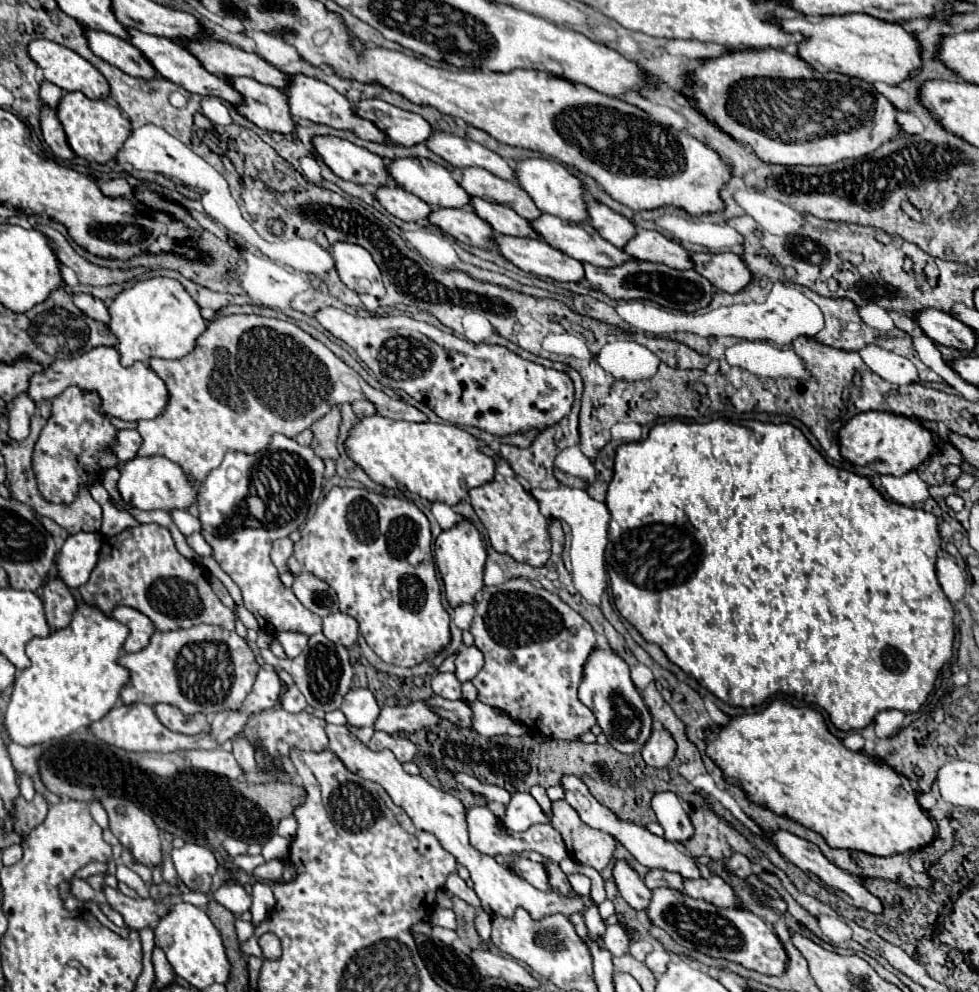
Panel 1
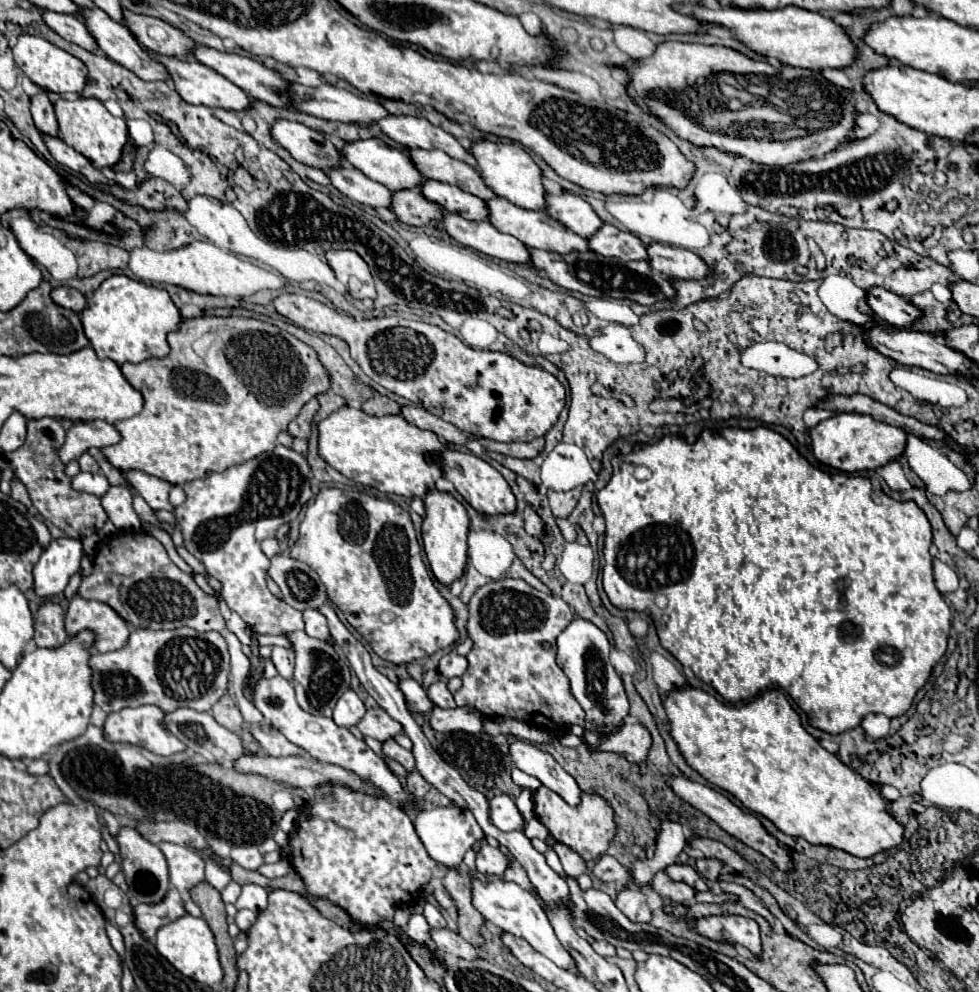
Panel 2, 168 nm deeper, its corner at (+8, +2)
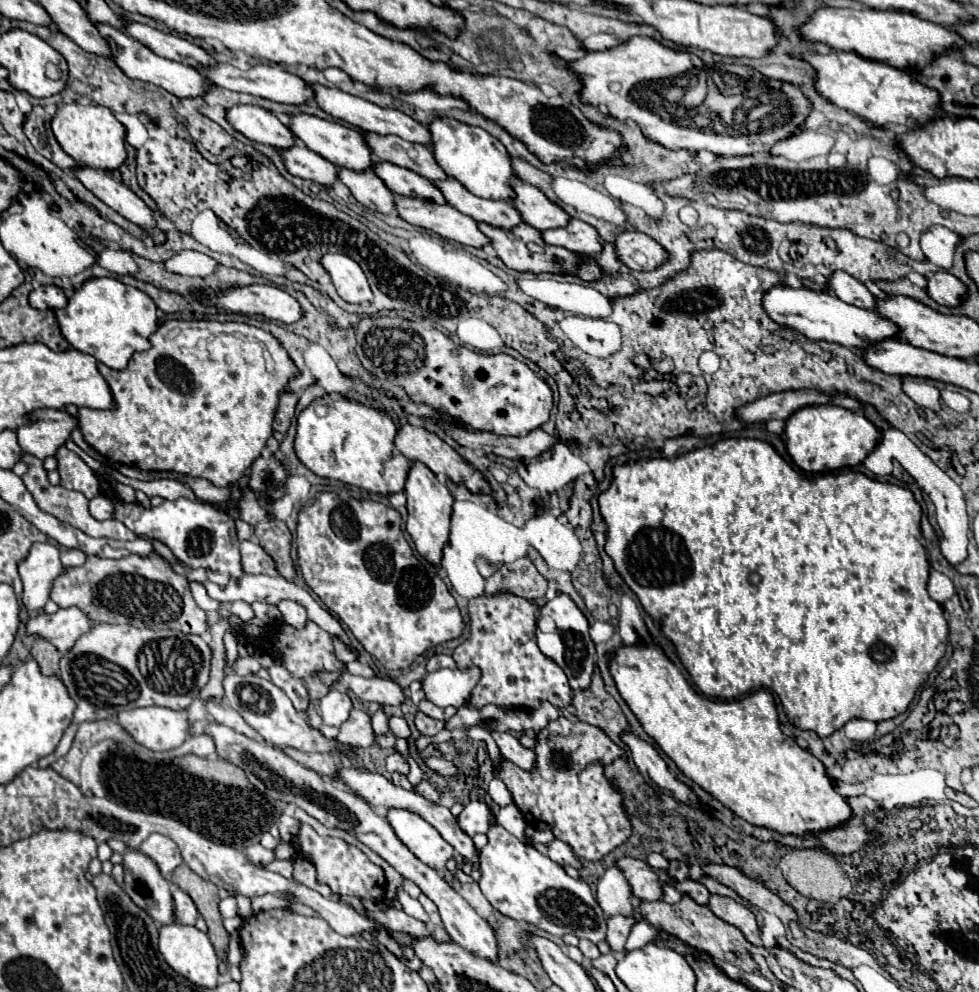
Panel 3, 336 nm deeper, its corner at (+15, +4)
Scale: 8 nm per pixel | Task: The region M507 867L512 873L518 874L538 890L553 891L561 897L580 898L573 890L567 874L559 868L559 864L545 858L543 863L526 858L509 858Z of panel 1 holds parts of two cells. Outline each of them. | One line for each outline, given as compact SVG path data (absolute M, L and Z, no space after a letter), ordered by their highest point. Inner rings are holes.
M509 858L507 867L512 873L518 874L538 890L550 891L547 870L541 862L534 862L526 858Z
M545 858L543 860L543 866L545 866L545 870L547 870L550 891L560 894L561 897L580 898L578 892L575 892L573 887L571 887L567 874L559 868L558 863L549 860L549 858Z

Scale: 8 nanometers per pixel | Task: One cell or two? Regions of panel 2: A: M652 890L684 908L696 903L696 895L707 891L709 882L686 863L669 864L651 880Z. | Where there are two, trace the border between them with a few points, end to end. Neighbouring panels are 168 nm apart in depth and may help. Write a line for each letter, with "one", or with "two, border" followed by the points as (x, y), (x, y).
A: two, border (663, 871), (675, 880), (686, 882), (698, 892)

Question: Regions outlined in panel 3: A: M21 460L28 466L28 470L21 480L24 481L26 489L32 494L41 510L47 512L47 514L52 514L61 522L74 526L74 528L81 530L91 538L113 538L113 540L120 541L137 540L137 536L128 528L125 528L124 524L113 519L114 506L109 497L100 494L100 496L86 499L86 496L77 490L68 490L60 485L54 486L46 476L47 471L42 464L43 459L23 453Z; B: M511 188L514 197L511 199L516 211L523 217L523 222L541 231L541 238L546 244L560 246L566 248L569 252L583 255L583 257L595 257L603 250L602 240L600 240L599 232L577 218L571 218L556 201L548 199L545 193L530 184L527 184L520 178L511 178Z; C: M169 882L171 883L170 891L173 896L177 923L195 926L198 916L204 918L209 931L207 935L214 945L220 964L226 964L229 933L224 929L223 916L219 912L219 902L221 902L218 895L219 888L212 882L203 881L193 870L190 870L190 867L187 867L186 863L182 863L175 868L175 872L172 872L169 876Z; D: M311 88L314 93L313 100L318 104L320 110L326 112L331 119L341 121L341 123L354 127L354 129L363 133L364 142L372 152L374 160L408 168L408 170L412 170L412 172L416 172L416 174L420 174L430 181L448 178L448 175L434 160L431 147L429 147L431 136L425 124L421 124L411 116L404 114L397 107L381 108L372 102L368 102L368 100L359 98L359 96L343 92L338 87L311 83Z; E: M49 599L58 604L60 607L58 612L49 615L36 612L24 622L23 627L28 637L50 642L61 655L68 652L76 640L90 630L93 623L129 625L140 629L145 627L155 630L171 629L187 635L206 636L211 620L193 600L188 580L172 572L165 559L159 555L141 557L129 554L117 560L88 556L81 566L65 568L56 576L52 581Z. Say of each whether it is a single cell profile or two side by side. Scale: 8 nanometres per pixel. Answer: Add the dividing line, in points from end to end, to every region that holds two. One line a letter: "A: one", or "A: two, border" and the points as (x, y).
A: two, border (89, 499), (88, 511), (93, 517), (98, 520), (112, 519)
B: two, border (571, 218), (562, 226), (541, 231)
C: two, border (171, 883), (175, 883), (193, 901), (201, 915)
D: two, border (363, 133), (365, 131), (375, 131), (382, 135), (395, 134), (404, 139), (428, 145)
E: two, border (60, 609), (71, 606), (77, 607), (92, 623)

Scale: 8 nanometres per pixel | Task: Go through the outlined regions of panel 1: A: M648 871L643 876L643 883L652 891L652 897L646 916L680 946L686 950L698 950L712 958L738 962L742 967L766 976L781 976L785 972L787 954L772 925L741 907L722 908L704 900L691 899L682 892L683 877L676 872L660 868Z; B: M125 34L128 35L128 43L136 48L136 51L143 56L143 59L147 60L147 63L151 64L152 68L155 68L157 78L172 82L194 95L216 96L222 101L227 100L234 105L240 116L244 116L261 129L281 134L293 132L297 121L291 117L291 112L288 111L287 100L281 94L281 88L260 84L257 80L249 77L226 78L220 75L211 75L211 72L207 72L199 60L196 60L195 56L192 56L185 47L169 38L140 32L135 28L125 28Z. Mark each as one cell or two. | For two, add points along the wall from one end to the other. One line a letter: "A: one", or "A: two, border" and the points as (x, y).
A: two, border (652, 891), (656, 887), (669, 887), (681, 891)
B: two, border (226, 78), (226, 81), (242, 98), (241, 102), (234, 105)

